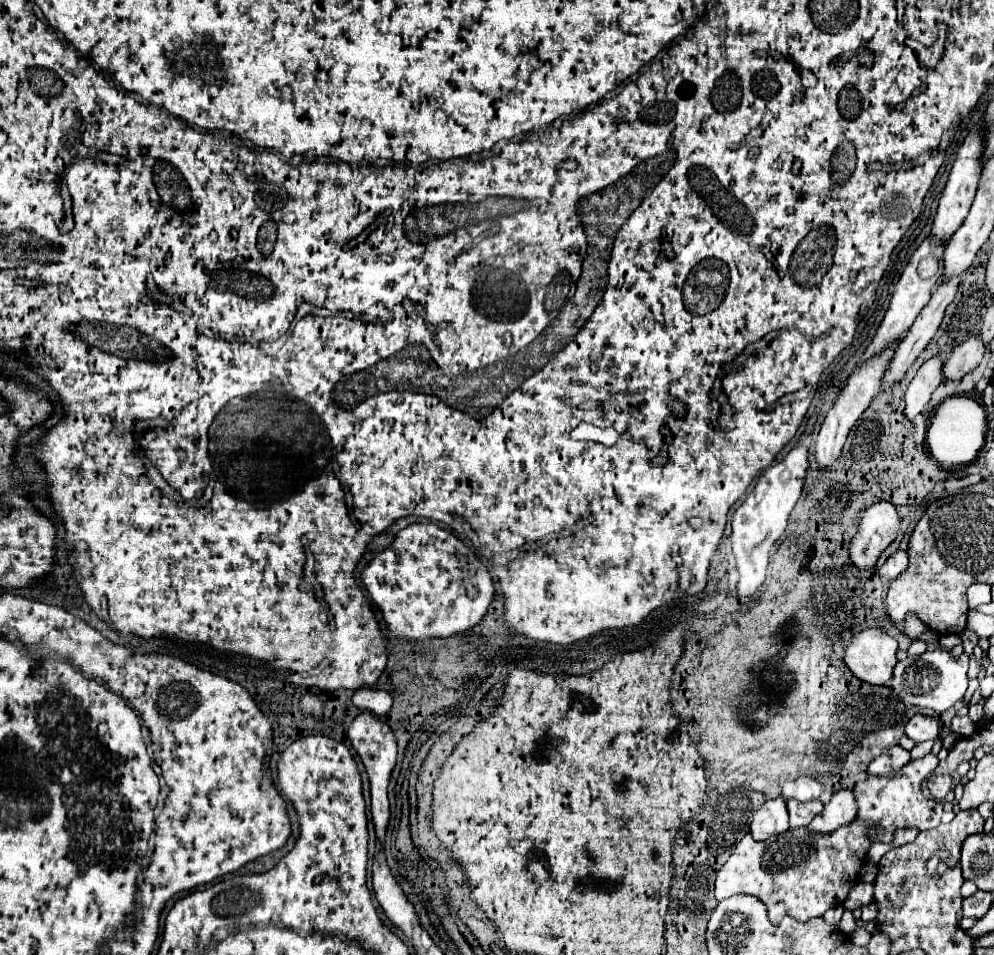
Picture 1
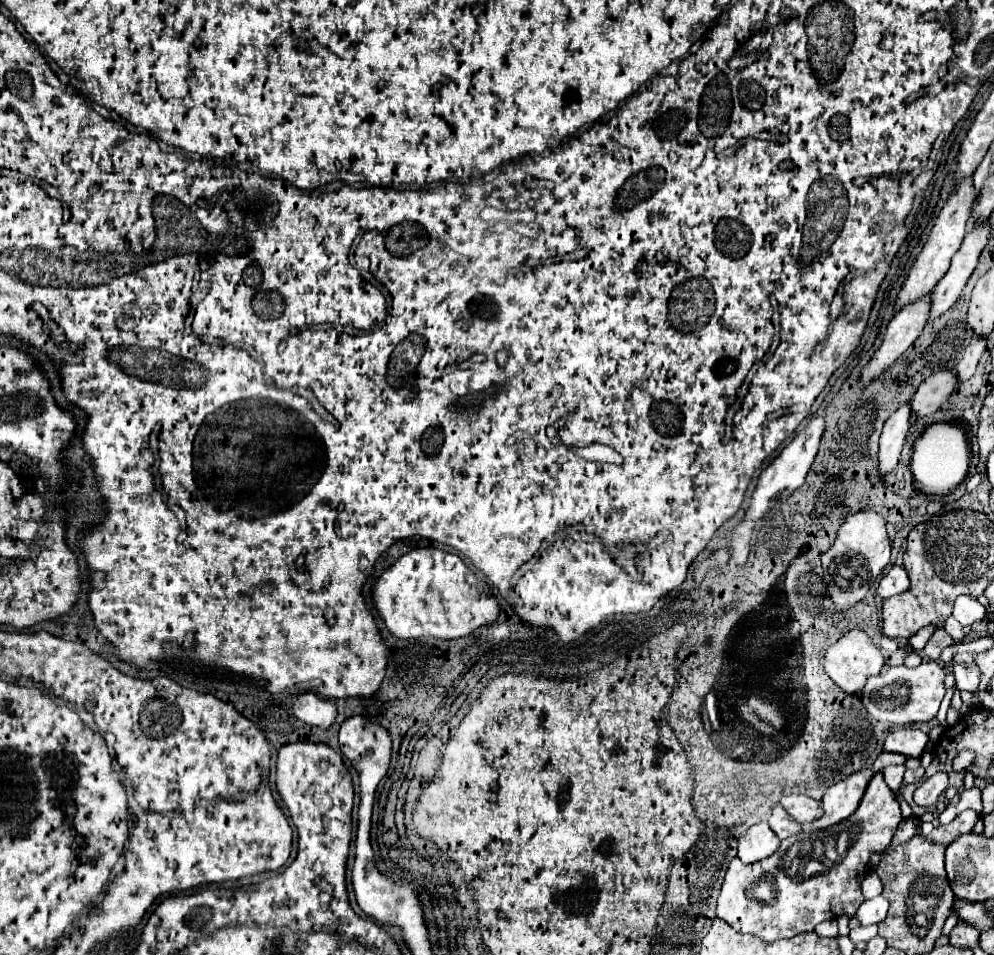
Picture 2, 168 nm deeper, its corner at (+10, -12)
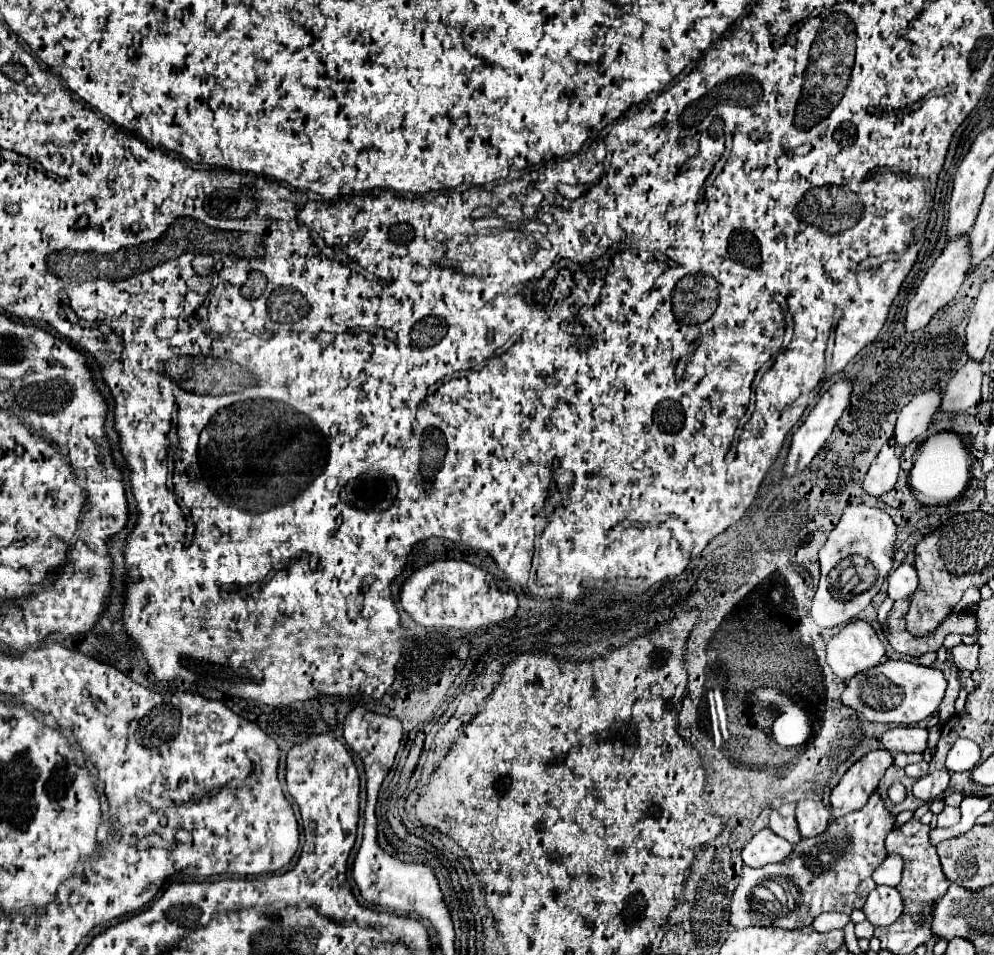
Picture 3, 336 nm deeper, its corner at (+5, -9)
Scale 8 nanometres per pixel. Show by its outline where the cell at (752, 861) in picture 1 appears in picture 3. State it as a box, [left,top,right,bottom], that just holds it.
[731,793,895,929]

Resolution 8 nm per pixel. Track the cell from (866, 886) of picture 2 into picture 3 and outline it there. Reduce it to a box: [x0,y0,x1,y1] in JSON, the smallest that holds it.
[873,855,903,887]

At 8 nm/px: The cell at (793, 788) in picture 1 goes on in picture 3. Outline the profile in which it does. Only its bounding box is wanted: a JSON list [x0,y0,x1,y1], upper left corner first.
[797,801,831,837]

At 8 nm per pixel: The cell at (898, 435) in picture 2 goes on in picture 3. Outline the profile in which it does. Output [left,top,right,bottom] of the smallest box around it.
[863,439,899,497]

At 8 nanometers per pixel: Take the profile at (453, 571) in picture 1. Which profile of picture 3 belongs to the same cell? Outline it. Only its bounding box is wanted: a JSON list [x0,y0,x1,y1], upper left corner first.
[399,561,518,629]

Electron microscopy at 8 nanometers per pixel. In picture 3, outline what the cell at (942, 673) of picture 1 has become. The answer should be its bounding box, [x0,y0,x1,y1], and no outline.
[841,659,947,725]

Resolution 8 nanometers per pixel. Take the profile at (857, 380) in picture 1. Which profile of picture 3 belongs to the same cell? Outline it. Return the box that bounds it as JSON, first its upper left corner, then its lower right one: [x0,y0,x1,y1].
[905,235,971,333]

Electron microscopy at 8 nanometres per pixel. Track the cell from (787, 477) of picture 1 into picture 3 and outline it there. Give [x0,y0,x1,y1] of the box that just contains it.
[785,377,853,475]

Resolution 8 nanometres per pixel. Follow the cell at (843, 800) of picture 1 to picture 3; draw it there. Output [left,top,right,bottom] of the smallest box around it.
[831,749,893,817]

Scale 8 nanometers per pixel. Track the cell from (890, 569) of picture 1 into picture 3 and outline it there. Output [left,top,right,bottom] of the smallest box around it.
[889,563,917,599]

